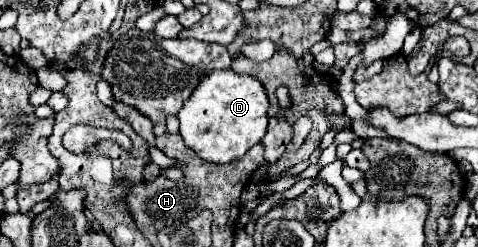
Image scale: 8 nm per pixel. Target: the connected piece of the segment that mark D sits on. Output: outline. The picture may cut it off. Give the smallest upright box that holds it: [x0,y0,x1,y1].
[178,69,268,163]

